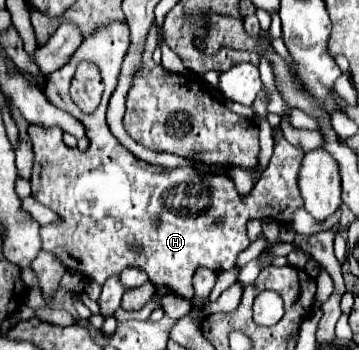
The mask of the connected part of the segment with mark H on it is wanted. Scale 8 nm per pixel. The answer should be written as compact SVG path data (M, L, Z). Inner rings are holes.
M109 22L93 30L71 60L47 76L47 98L79 118L87 130L89 148L85 152L67 148L59 128L29 128L35 152L31 196L59 216L59 222L41 226L41 250L55 254L65 268L77 270L97 284L103 284L111 274L127 266L139 266L147 270L153 284L167 286L175 294L191 300L191 280L197 268L205 266L213 272L229 270L235 266L239 252L249 248L251 242L245 228L249 220L277 218L281 224L291 222L293 212L303 206L297 186L303 150L291 146L283 134L277 132L271 162L245 198L237 194L229 176L205 174L203 178L193 166L167 170L137 160L113 138L105 122L107 102L117 86L127 48L127 24ZM81 62L95 64L105 82L101 104L93 114L83 114L69 96L69 82ZM135 244L141 246L139 256L131 256L131 246Z

